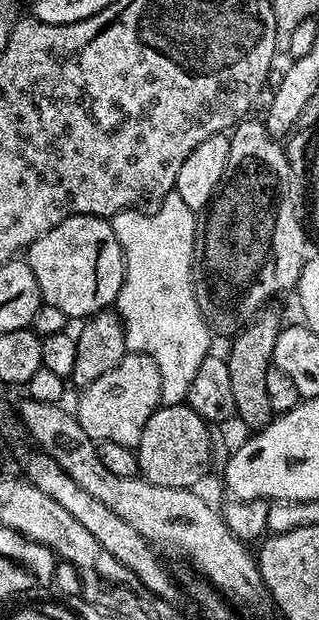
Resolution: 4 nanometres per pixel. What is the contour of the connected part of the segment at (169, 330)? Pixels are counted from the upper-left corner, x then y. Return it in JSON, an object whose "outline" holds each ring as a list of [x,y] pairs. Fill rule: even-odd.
{"outline":[[[174,189],[167,198],[161,202],[154,210],[146,213],[143,211],[120,211],[111,219],[113,228],[115,229],[115,237],[121,246],[121,252],[125,254],[125,280],[121,286],[121,291],[117,295],[115,310],[121,316],[122,323],[125,324],[125,345],[130,352],[138,355],[149,355],[155,361],[155,365],[161,374],[161,403],[168,405],[170,403],[185,403],[189,398],[189,390],[191,389],[191,381],[195,381],[195,372],[199,369],[199,365],[203,365],[203,361],[211,353],[209,347],[209,335],[211,336],[211,328],[209,322],[203,317],[201,306],[197,303],[197,298],[193,292],[193,261],[197,250],[197,240],[199,238],[199,219],[194,211],[187,209],[187,205],[183,201],[183,197],[179,197],[179,193]]]}

